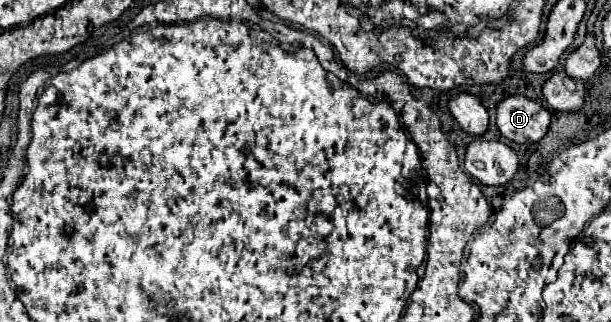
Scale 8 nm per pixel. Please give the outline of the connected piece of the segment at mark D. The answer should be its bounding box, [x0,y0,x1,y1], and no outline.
[496,94,550,142]

